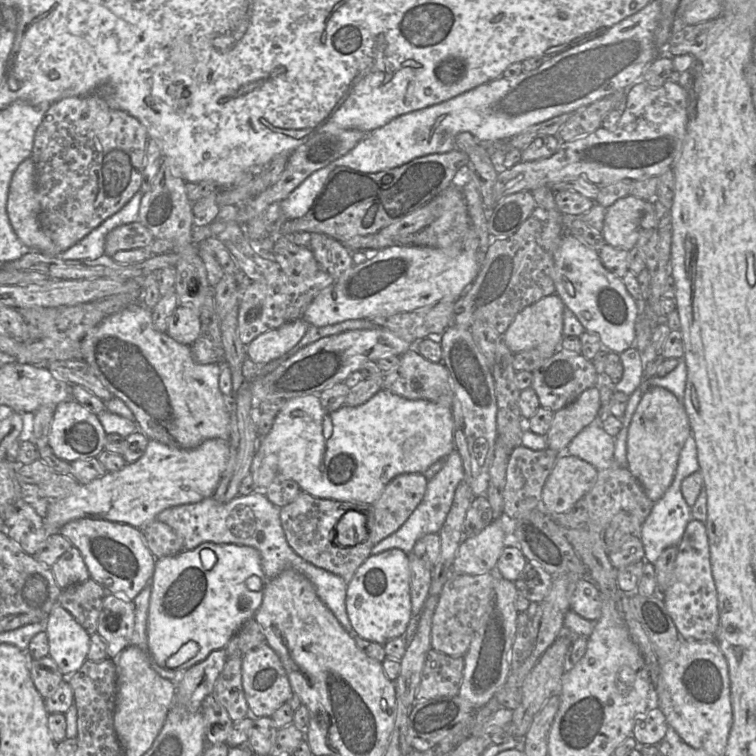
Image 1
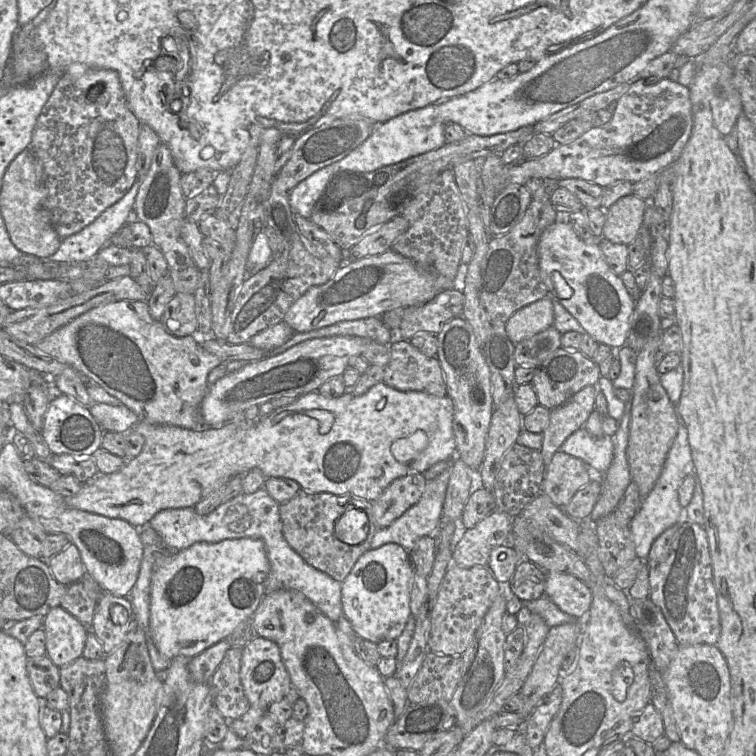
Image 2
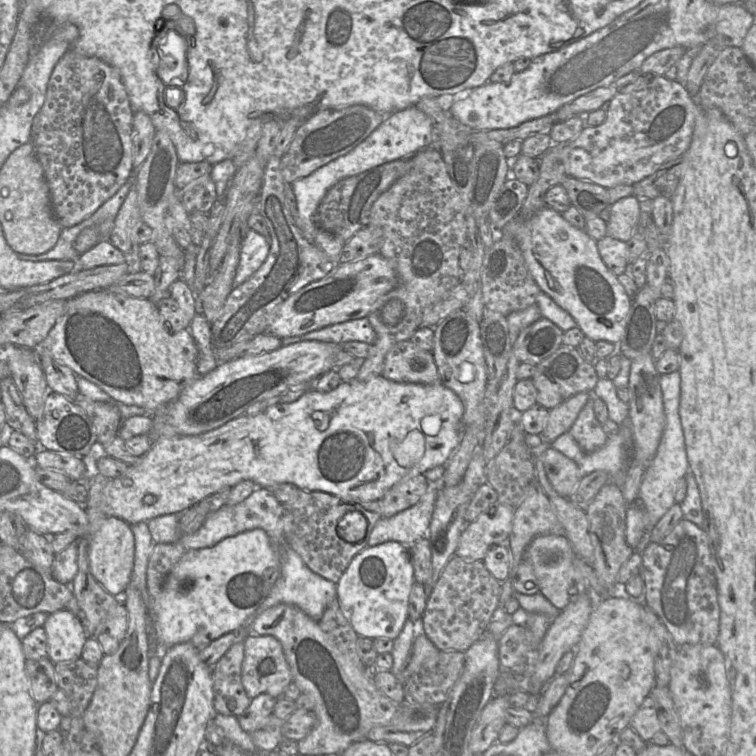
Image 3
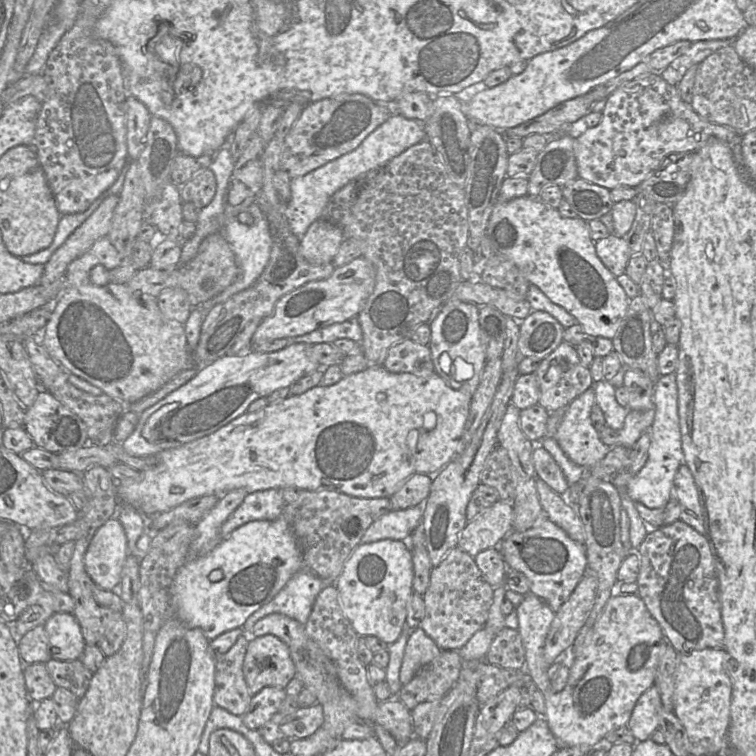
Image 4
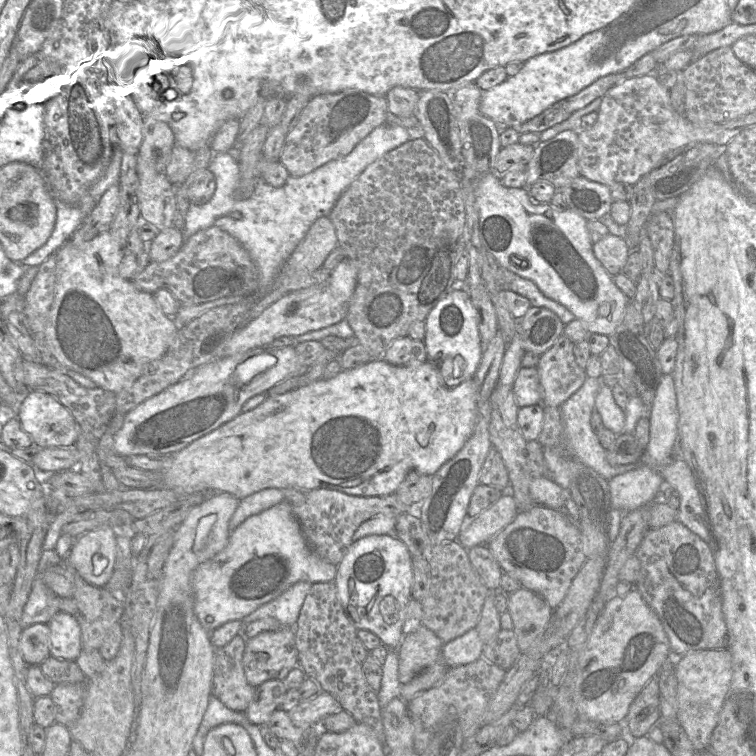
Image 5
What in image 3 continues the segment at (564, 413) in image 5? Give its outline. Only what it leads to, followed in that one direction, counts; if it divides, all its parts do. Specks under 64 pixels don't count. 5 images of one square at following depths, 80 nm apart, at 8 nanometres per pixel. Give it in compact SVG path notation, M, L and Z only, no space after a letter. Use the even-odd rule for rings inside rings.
M594 396L587 401L568 431L585 452L602 447L608 437L594 413Z

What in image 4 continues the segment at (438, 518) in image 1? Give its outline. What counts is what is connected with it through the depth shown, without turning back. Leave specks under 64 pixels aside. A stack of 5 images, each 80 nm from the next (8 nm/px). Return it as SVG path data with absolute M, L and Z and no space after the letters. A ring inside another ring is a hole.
M423 504L403 510L392 510L369 526L361 543L371 543L383 539L408 542L411 533L421 523L423 514Z

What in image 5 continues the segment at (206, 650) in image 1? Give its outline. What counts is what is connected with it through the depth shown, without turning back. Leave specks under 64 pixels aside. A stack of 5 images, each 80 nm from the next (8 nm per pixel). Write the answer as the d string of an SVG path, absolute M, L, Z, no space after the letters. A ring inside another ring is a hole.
M284 500L247 518L230 533L228 543L220 553L195 569L192 575L194 612L202 627L211 633L227 622L242 620L297 582L306 581L311 584L334 582L337 567L312 551L293 513L292 505Z

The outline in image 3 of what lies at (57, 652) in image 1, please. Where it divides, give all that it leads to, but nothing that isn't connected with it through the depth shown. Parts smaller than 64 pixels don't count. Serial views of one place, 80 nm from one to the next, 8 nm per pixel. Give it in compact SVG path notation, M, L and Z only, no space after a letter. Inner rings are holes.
M67 609L48 614L43 627L47 635L48 658L53 663L81 657L88 634L75 614Z

